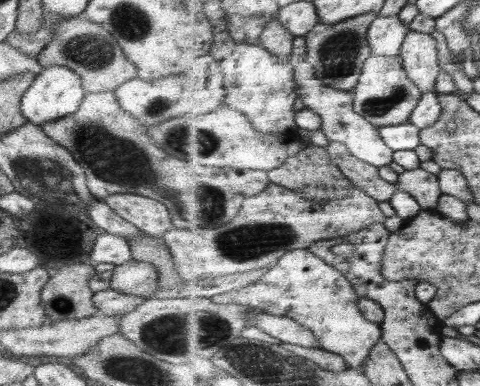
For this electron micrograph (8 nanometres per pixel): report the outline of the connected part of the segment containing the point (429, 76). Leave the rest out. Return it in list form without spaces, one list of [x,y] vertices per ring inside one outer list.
[[[411,30],[401,56],[410,79],[422,89],[422,92],[437,92],[443,67],[436,36]]]

